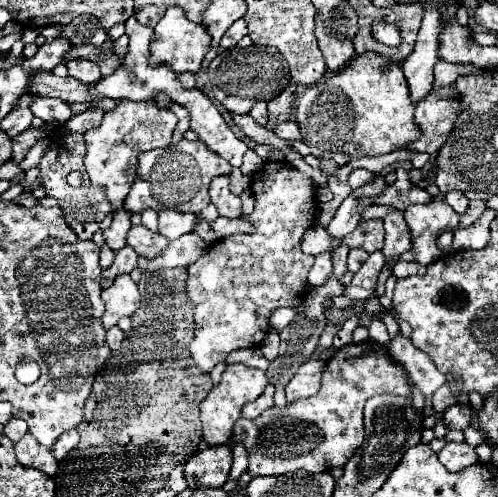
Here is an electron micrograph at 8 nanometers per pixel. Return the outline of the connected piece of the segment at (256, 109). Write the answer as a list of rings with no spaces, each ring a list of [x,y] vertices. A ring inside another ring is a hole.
[[[260,102],[260,104],[256,104],[256,106],[252,106],[252,110],[250,110],[250,116],[258,122],[258,124],[266,124],[268,122],[268,110],[266,110],[266,102]]]

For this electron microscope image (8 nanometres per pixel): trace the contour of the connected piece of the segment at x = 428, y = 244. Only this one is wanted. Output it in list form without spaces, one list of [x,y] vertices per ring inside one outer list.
[[[434,200],[428,204],[414,204],[404,210],[404,220],[412,238],[410,252],[414,252],[416,262],[428,266],[442,256],[436,246],[436,238],[442,232],[456,230],[460,216],[444,200]]]

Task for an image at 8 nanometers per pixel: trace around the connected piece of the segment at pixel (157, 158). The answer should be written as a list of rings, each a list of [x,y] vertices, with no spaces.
[[[180,140],[178,144],[170,144],[162,150],[150,150],[140,154],[136,180],[130,188],[130,194],[124,200],[124,208],[130,212],[142,212],[146,208],[162,210],[178,210],[200,214],[208,206],[208,186],[212,178],[230,174],[232,166],[222,156],[216,156],[204,142],[188,142]]]

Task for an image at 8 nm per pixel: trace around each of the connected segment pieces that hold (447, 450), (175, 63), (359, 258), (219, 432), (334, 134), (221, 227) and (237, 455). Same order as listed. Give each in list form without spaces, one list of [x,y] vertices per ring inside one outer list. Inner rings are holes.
[[[446,442],[446,446],[438,452],[438,460],[450,472],[458,472],[458,470],[462,470],[462,468],[478,462],[474,448],[468,446],[466,442]]]
[[[168,8],[164,18],[154,26],[154,40],[150,44],[152,64],[170,64],[176,74],[198,72],[202,58],[210,50],[210,34],[202,24],[194,24],[184,16],[182,8]]]
[[[364,248],[350,250],[350,254],[348,254],[348,270],[358,272],[358,268],[364,264],[366,258],[368,258],[368,252],[364,252]]]
[[[230,364],[224,372],[222,372],[222,380],[220,384],[216,384],[208,396],[200,402],[200,420],[202,420],[202,434],[206,444],[216,446],[216,444],[228,444],[232,438],[232,428],[234,422],[240,418],[240,410],[246,402],[256,400],[264,388],[268,386],[268,378],[262,370],[258,368],[250,368],[246,364]]]
[[[364,52],[362,56],[352,58],[346,68],[326,76],[316,86],[304,92],[296,106],[296,120],[300,124],[302,142],[310,146],[310,152],[316,158],[330,158],[336,164],[344,166],[354,158],[388,154],[412,144],[420,138],[420,128],[414,122],[414,104],[408,96],[408,84],[404,80],[402,68],[396,62],[390,62],[374,52]]]
[[[216,218],[212,224],[210,224],[210,228],[220,236],[220,238],[224,238],[224,236],[228,236],[228,234],[236,234],[236,232],[250,232],[252,230],[252,226],[246,222],[246,220],[240,220],[240,218],[236,218],[236,220],[228,220],[228,218]]]
[[[234,444],[232,446],[234,458],[232,458],[232,470],[230,470],[230,478],[240,478],[242,472],[246,472],[248,468],[248,458],[246,458],[246,448],[242,444]]]

